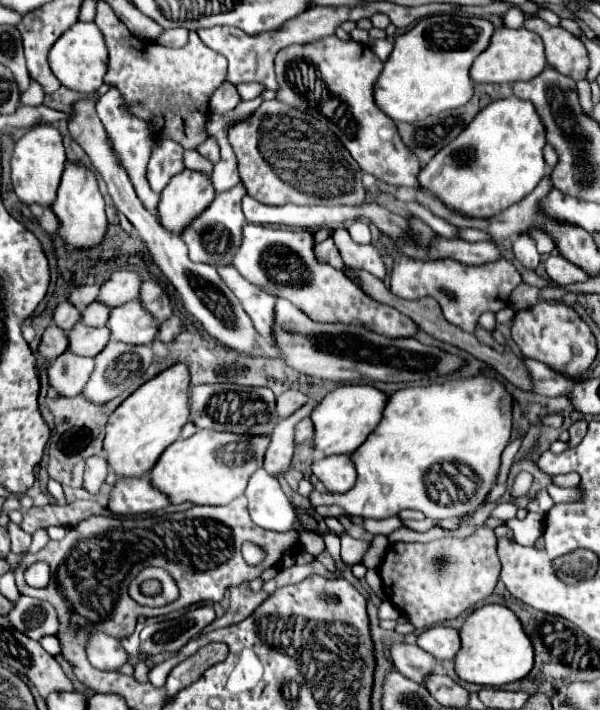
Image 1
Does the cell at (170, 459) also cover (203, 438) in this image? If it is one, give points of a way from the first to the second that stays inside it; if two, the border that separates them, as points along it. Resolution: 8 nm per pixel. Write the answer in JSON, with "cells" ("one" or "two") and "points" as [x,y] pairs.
{"cells":"one","points":[[186,451]]}

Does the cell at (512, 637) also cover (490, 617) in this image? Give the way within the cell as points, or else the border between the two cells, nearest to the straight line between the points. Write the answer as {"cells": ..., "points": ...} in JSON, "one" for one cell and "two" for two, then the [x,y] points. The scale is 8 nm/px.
{"cells":"one","points":[[493,635]]}

